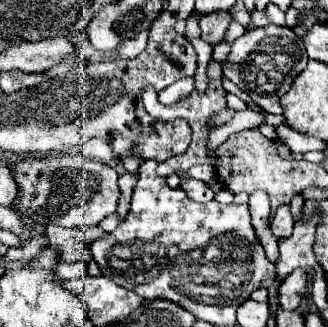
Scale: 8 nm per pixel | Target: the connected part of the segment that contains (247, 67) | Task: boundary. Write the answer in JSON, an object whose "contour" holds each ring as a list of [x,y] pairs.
{"contour":[[[267,24],[263,28],[251,28],[231,44],[231,52],[223,66],[223,76],[247,92],[269,114],[281,114],[283,106],[279,98],[291,88],[297,74],[301,74],[309,62],[303,42],[289,34],[291,28]]]}

